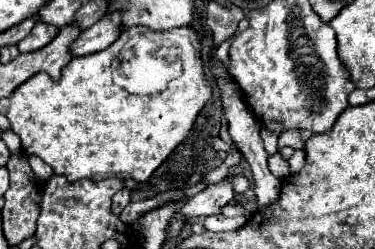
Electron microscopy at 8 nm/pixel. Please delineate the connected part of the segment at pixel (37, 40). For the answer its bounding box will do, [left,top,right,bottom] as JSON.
[18,21,58,53]

